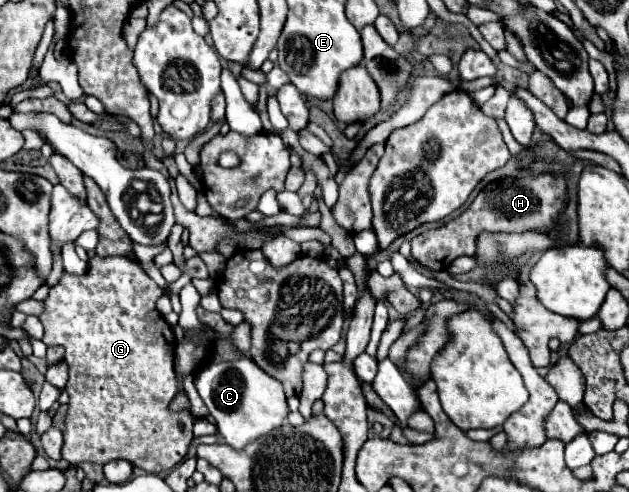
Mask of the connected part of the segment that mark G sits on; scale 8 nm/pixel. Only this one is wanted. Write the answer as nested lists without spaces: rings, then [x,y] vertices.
[[[94,257],[88,261],[88,271],[86,275],[68,275],[64,273],[60,283],[56,287],[50,289],[48,297],[44,299],[44,311],[42,315],[38,317],[44,325],[44,343],[46,345],[62,345],[66,349],[66,355],[64,355],[64,361],[68,365],[68,385],[66,385],[66,393],[70,395],[70,401],[68,401],[68,413],[66,413],[66,429],[64,429],[64,447],[62,447],[62,457],[70,463],[70,465],[78,465],[78,463],[98,463],[98,465],[104,465],[108,461],[114,461],[114,459],[126,459],[130,461],[134,467],[140,467],[144,469],[146,473],[164,473],[164,471],[170,471],[172,467],[176,467],[178,463],[182,463],[188,455],[188,449],[190,449],[190,443],[192,443],[192,425],[194,425],[194,419],[188,411],[182,411],[182,413],[170,413],[170,403],[172,399],[180,393],[180,385],[176,381],[176,375],[174,375],[174,331],[172,327],[166,323],[166,319],[160,315],[160,311],[156,309],[156,301],[158,297],[162,295],[162,289],[144,273],[144,269],[128,259],[128,257]]]

